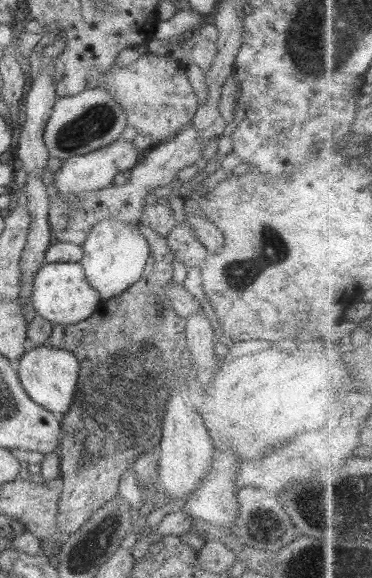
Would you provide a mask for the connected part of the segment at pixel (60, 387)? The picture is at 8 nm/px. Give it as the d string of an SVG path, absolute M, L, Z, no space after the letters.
M52 345L35 346L20 357L18 376L27 395L35 402L52 411L65 413L76 392L80 363L69 350L54 348Z

